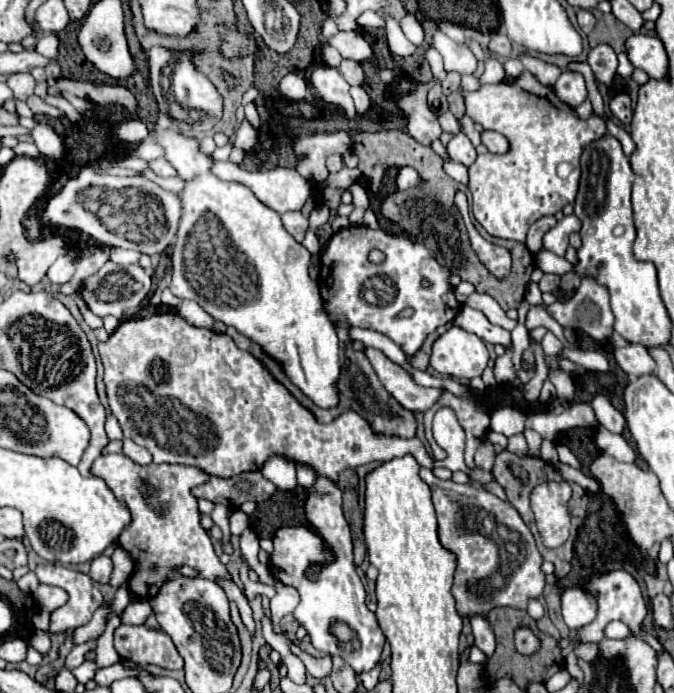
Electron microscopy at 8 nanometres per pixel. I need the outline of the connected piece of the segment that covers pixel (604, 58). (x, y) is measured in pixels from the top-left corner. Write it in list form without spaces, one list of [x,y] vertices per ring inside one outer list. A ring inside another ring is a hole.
[[[598,44],[596,48],[590,50],[588,64],[596,80],[600,80],[602,84],[610,84],[618,68],[618,58],[616,58],[616,52],[608,44]]]

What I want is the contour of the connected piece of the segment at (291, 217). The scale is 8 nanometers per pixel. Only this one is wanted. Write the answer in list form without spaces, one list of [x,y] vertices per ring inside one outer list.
[[[286,212],[282,216],[282,224],[294,236],[296,242],[304,240],[304,234],[308,230],[308,218],[302,216],[302,212]]]

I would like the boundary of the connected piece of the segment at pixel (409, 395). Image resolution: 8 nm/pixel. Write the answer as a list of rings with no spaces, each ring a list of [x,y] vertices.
[[[366,348],[366,356],[368,356],[370,364],[374,366],[384,388],[390,392],[390,396],[396,398],[396,402],[402,408],[406,408],[414,414],[426,412],[436,402],[436,396],[440,396],[442,390],[418,386],[398,364],[394,364],[390,358],[386,358],[380,350]]]

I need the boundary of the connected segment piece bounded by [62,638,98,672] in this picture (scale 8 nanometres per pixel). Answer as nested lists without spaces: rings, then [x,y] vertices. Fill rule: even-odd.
[[[98,638],[88,640],[88,642],[84,642],[84,644],[76,646],[76,648],[66,656],[66,662],[64,662],[64,666],[62,666],[62,668],[66,668],[66,670],[70,670],[70,672],[72,672],[76,666],[80,666],[80,664],[86,660],[86,654],[88,654],[88,652],[92,652],[92,650],[96,648],[96,642],[98,642]]]

